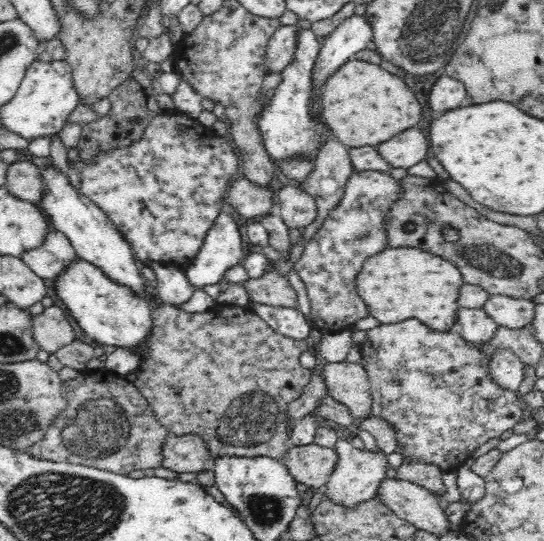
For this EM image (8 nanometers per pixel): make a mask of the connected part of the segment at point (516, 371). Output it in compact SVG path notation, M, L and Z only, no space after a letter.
M496 348L491 353L492 378L506 389L517 392L524 379L524 360L510 348Z

